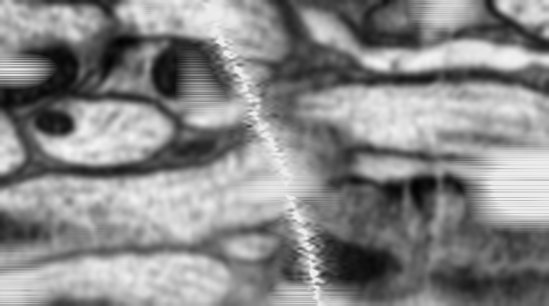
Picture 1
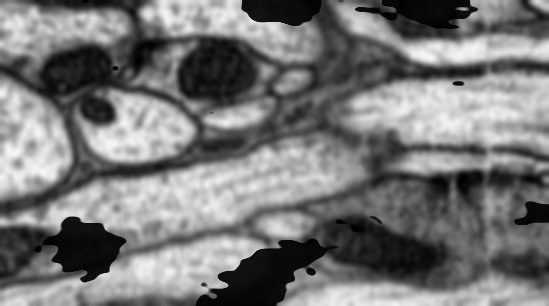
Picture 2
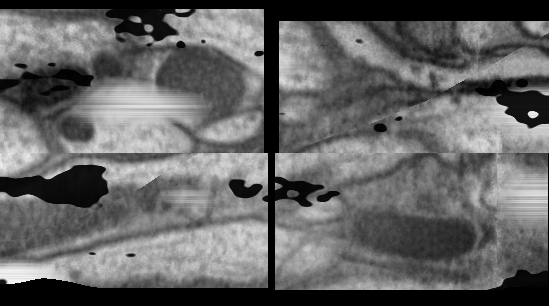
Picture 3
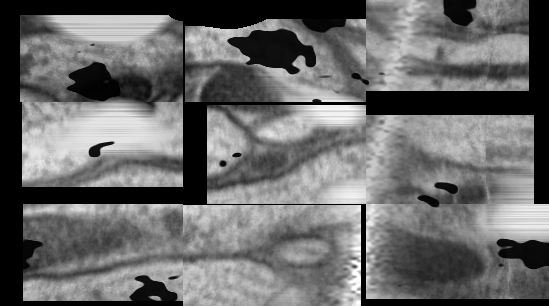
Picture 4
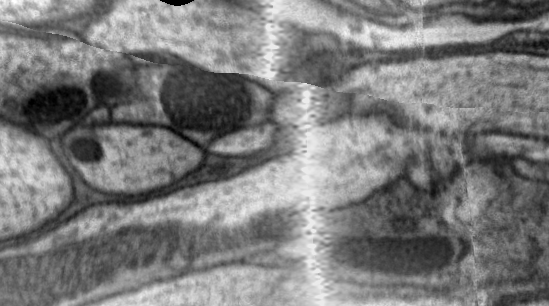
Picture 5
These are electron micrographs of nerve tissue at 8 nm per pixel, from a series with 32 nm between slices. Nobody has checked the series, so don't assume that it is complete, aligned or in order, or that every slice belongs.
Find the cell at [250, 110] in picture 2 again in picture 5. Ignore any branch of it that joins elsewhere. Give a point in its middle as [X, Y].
[245, 143]

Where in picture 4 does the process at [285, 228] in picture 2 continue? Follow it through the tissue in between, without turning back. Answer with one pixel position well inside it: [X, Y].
[303, 251]

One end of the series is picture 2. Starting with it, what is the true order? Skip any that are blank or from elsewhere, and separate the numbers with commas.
2, 1, 4, 3, 5

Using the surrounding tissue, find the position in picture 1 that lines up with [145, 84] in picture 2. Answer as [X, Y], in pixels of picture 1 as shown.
[115, 88]

